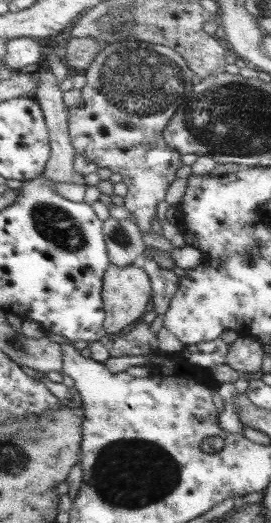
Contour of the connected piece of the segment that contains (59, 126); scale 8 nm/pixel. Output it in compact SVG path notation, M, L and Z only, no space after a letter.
M44 62L40 63L37 72L40 81L36 86L34 100L38 103L41 113L43 114L45 127L48 131L49 149L51 150L41 175L44 177L44 180L47 180L48 182L62 184L76 183L77 185L86 187L86 183L84 183L82 176L74 171L74 167L72 166L72 158L75 150L72 148L67 131L67 113L69 108L64 105L63 91L59 87L59 80L54 77L54 74L50 72L48 65Z

